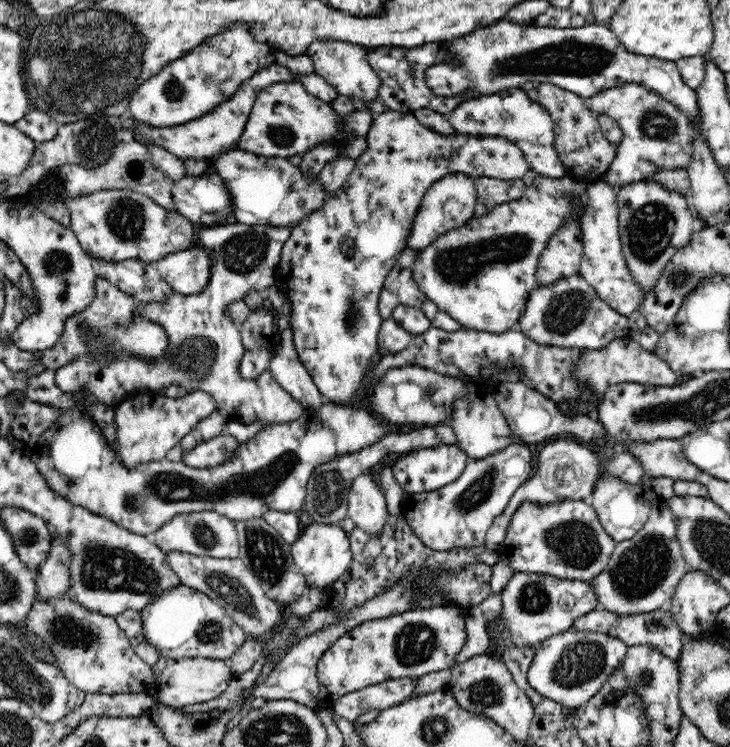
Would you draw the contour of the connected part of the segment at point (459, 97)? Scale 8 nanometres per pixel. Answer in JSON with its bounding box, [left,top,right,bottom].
[367,43,478,115]

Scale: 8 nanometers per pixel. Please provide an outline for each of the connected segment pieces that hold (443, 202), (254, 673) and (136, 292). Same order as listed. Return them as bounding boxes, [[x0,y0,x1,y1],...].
[[407,173,477,252],[174,656,264,716],[94,259,176,304]]

